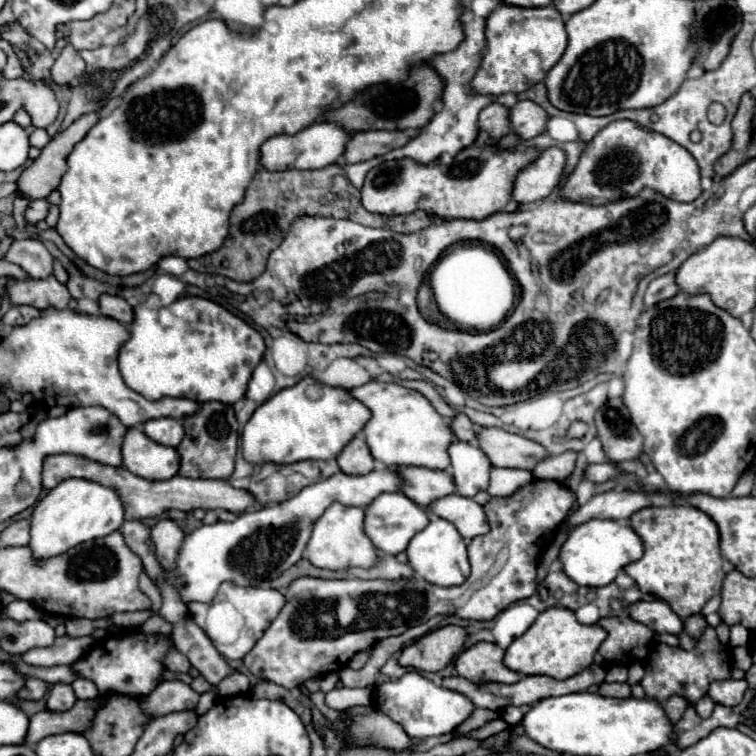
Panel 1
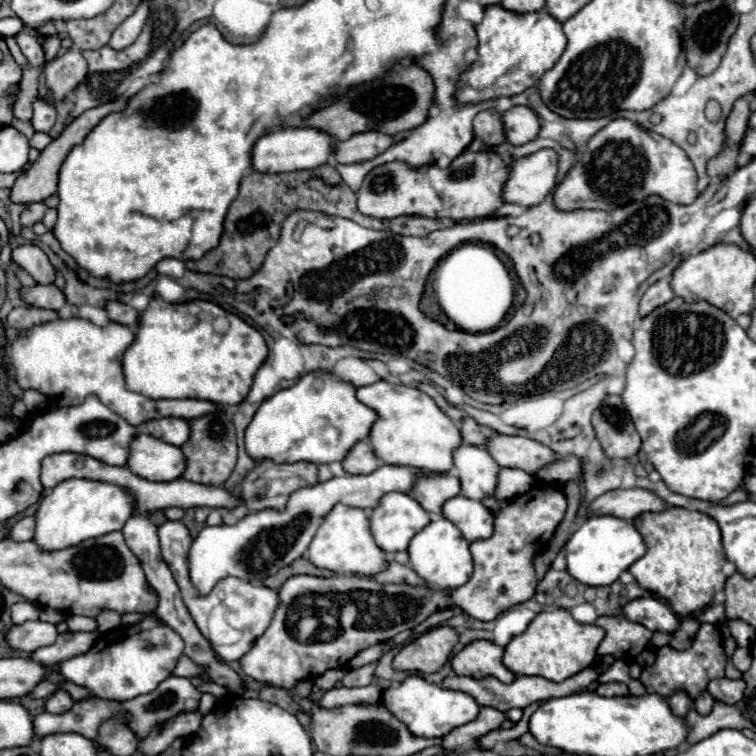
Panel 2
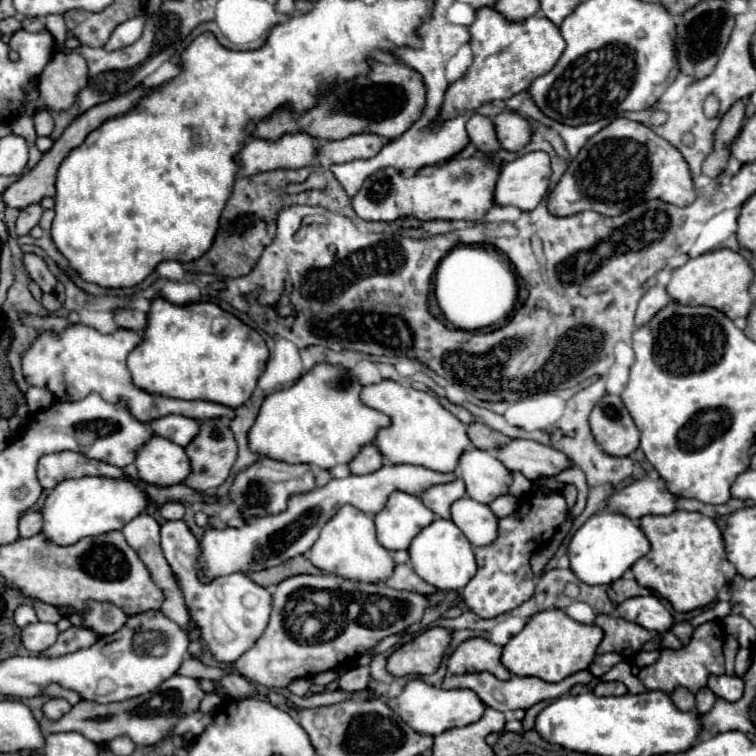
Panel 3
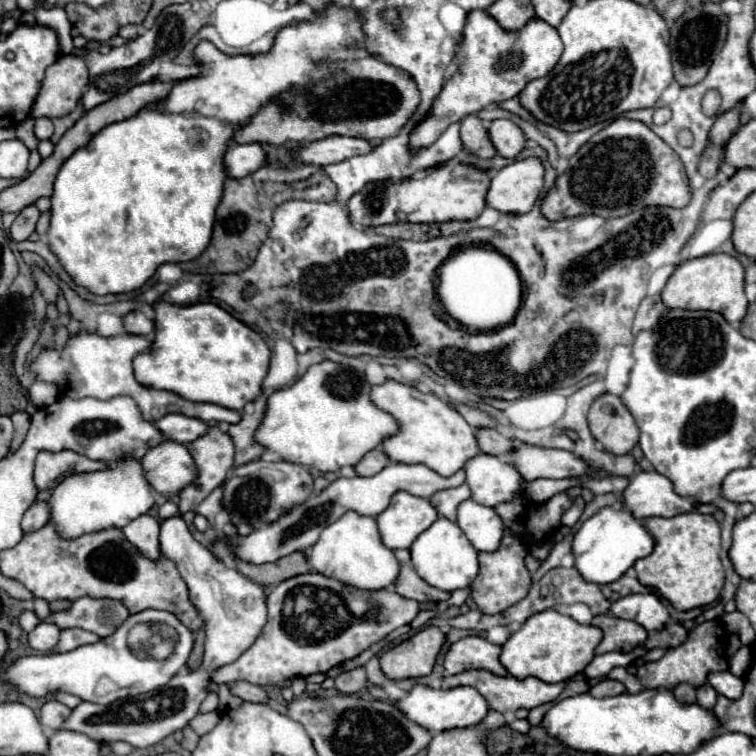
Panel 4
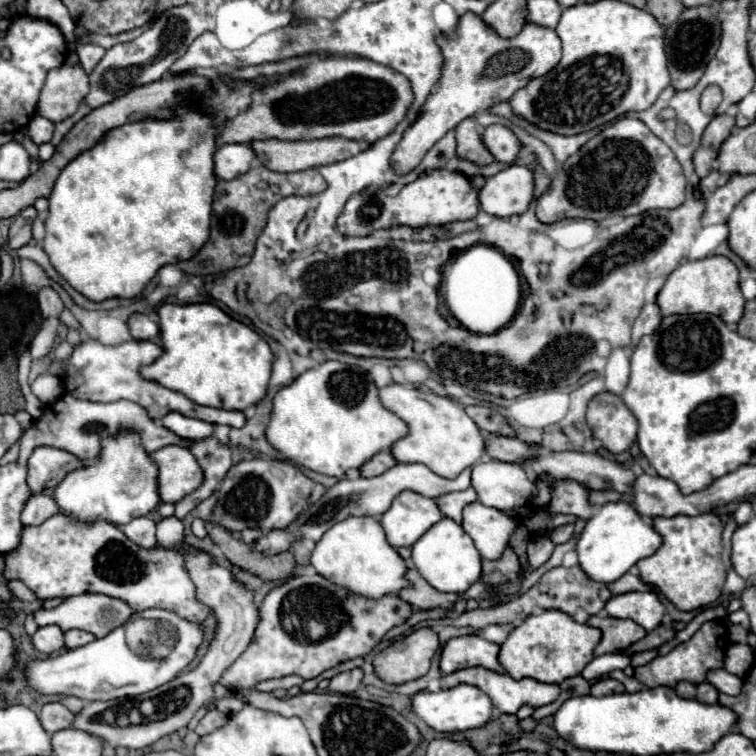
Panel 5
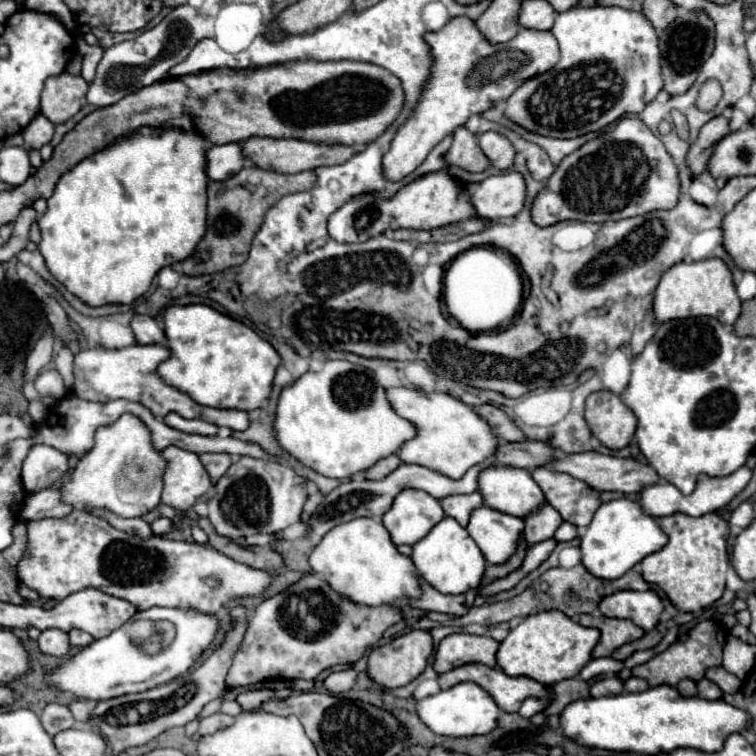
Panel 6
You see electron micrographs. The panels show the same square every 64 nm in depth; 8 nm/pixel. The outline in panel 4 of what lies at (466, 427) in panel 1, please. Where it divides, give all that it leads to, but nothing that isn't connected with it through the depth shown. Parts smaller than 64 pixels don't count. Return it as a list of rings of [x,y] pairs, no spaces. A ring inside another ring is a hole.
[[[478,428],[476,440],[478,440],[480,452],[492,454],[492,456],[504,456],[514,448],[514,440],[500,434],[496,428]]]

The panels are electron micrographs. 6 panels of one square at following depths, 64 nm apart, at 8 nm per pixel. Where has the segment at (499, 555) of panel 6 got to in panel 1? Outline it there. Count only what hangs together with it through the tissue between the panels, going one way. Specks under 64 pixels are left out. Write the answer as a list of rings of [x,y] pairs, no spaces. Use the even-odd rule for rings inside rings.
[[[448,494],[448,498],[438,498],[436,502],[432,502],[432,506],[426,506],[426,512],[452,522],[464,540],[486,534],[490,530],[484,508],[472,498],[464,498],[460,494]]]

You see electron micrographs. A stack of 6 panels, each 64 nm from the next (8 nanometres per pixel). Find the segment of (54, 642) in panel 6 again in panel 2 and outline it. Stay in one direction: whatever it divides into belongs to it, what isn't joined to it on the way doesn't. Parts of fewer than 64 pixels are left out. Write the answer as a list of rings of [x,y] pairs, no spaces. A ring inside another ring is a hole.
[[[30,620],[20,626],[10,626],[6,630],[8,646],[24,652],[34,652],[42,646],[50,646],[56,640],[56,636],[56,626],[42,620]]]

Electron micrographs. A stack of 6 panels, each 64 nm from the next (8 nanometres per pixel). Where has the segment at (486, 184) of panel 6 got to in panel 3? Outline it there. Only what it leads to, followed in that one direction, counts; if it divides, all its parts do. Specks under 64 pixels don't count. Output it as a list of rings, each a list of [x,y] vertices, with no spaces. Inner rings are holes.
[[[530,152],[502,166],[496,182],[496,204],[534,210],[548,192],[552,168],[546,152]]]

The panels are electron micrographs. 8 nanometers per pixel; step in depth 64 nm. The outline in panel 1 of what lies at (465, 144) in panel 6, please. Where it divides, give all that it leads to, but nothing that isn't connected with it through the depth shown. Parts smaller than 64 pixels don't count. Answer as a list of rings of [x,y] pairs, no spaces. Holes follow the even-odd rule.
[[[492,102],[490,106],[486,106],[480,112],[478,126],[480,126],[480,130],[490,132],[490,136],[494,140],[498,140],[512,130],[510,128],[510,110],[506,106],[502,106],[500,102]]]

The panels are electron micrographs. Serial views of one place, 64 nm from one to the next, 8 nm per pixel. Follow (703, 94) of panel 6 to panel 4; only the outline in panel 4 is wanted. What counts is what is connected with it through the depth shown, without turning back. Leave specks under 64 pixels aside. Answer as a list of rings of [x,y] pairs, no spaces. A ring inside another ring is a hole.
[[[716,90],[706,92],[704,100],[702,100],[702,108],[706,116],[716,116],[718,114],[718,106],[720,106],[720,94]]]

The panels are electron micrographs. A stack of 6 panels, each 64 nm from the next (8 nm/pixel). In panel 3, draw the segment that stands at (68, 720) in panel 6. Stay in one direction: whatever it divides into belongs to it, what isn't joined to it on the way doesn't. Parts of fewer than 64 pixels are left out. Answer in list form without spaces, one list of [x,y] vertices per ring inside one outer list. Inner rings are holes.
[[[50,698],[46,704],[44,704],[44,718],[46,720],[58,720],[58,718],[62,718],[68,710],[70,710],[72,706],[68,704],[68,700],[64,700],[64,698]]]

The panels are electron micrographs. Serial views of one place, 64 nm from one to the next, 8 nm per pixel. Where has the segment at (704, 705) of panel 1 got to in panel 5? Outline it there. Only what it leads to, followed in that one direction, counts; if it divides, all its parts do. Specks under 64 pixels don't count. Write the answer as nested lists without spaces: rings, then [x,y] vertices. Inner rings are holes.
[[[702,682],[698,684],[698,696],[696,696],[698,702],[704,702],[704,704],[716,704],[718,702],[718,690],[708,684],[708,682]]]

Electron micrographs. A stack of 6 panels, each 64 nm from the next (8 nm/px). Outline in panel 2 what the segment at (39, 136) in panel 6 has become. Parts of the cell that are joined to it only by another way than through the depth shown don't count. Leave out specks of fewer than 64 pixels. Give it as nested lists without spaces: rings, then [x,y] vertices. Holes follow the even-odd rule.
[[[38,96],[34,102],[32,102],[32,126],[34,130],[38,132],[48,132],[54,122],[56,122],[56,108],[50,100]]]

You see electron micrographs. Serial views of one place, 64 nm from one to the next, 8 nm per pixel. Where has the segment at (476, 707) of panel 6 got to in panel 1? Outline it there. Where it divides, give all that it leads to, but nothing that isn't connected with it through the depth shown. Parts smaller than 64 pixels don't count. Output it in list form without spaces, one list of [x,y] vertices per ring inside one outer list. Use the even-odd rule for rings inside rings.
[[[410,670],[396,680],[382,682],[374,694],[374,708],[390,716],[394,722],[398,722],[410,738],[418,738],[418,740],[456,730],[474,710],[472,702],[464,698],[464,694],[436,686],[416,670]]]

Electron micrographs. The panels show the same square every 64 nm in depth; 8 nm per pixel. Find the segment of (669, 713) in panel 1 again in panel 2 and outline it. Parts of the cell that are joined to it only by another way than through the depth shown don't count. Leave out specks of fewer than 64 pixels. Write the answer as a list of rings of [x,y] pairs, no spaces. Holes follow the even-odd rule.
[[[676,692],[676,694],[672,694],[672,696],[668,698],[668,706],[670,706],[672,714],[676,714],[676,716],[686,716],[686,712],[688,712],[690,706],[692,706],[692,700],[690,700],[690,696],[688,696],[686,692]]]

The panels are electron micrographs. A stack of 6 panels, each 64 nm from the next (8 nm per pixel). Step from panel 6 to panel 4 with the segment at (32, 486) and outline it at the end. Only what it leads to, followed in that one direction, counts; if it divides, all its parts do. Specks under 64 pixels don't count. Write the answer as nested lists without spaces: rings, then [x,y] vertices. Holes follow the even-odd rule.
[[[62,450],[62,452],[40,452],[36,458],[36,470],[34,470],[34,482],[38,490],[54,488],[58,486],[66,474],[84,474],[84,472],[96,472],[106,470],[108,466],[104,462],[96,462],[90,458],[84,458],[78,452]]]

